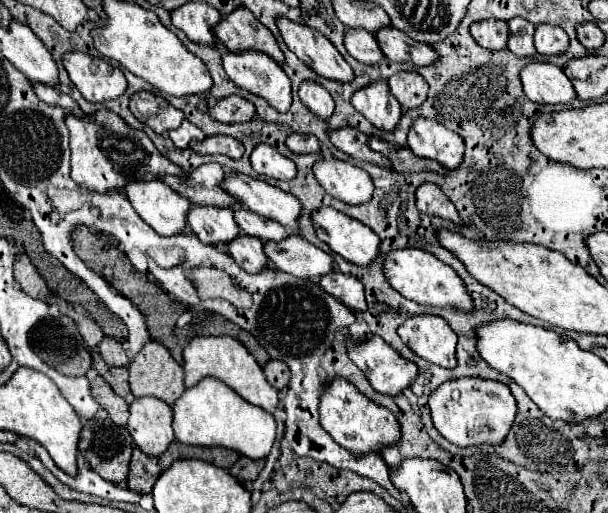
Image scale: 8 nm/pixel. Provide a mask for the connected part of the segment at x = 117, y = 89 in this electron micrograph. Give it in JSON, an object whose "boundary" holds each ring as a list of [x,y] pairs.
{"boundary":[[[66,52],[64,68],[88,102],[104,102],[118,98],[126,90],[126,78],[120,68],[102,58],[84,52]]]}

